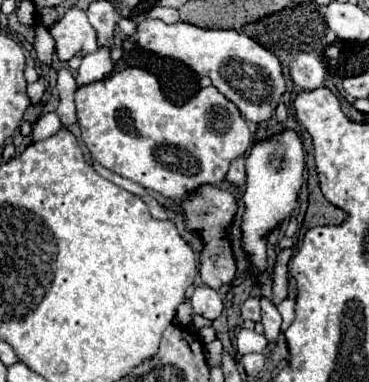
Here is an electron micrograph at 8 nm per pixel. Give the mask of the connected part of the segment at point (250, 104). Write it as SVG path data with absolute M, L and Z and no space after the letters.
M152 19L140 21L136 35L142 49L184 61L198 75L208 75L212 85L240 109L240 115L256 125L274 115L282 95L286 93L286 79L280 59L248 35L234 29L200 29L182 21L166 25L164 21Z

